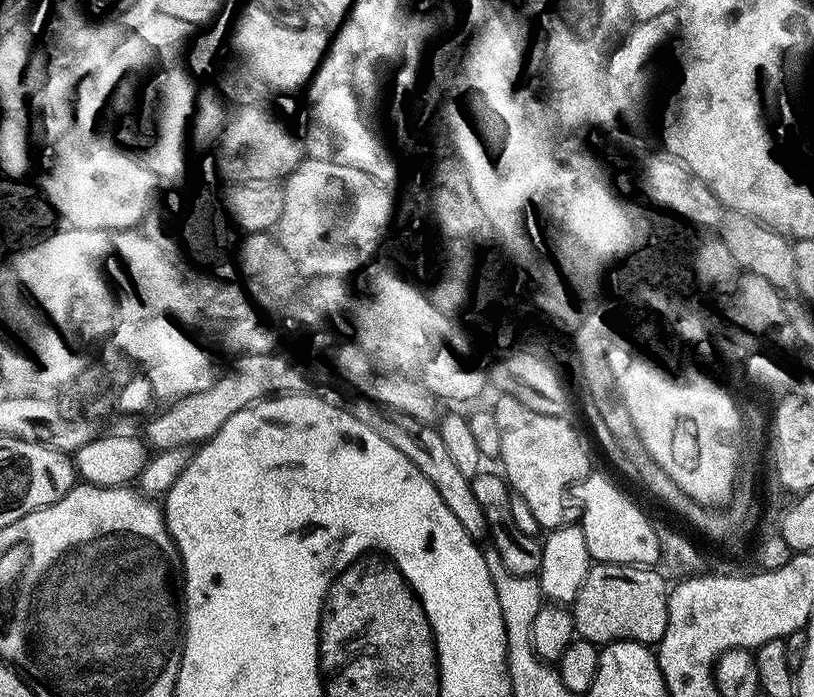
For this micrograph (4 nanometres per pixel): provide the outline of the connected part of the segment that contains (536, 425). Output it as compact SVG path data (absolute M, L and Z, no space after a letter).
M501 395L494 405L498 430L502 430L502 450L499 463L504 463L502 475L509 489L522 498L537 519L541 529L559 528L565 523L568 491L588 475L588 452L580 432L567 415L550 417L524 406L518 398Z

